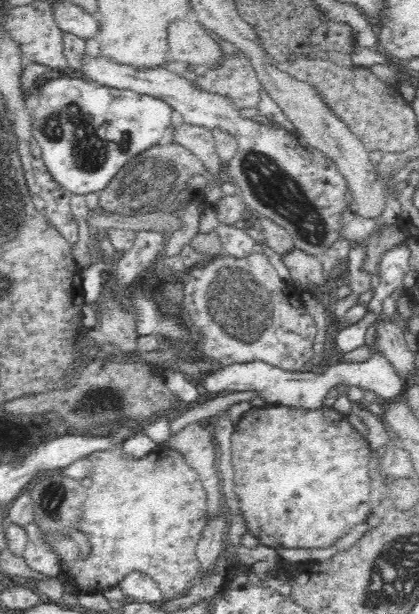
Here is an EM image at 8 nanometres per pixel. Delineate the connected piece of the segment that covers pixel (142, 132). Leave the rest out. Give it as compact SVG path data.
M66 77L49 80L41 86L38 106L32 112L31 133L42 147L42 159L54 180L73 194L100 192L131 157L158 143L164 131L172 125L174 109L162 98L142 94L142 113L138 113L138 94Z

